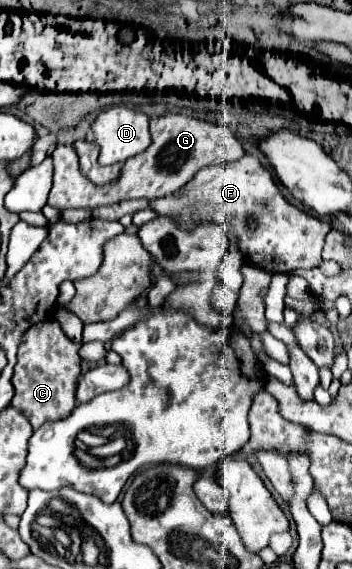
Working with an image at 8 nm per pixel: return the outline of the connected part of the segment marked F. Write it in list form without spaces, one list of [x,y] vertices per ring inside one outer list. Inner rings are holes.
[[[245,154],[241,160],[235,160],[231,164],[221,164],[221,166],[211,166],[211,168],[203,168],[203,172],[197,172],[195,180],[191,180],[189,184],[185,184],[179,192],[175,192],[173,196],[165,196],[165,198],[157,198],[151,200],[151,210],[155,210],[157,214],[167,214],[177,218],[185,228],[193,226],[193,224],[201,224],[201,222],[229,222],[235,228],[235,234],[239,236],[239,248],[241,252],[247,256],[249,254],[249,262],[255,266],[261,266],[267,272],[281,272],[287,274],[291,270],[297,268],[315,268],[321,264],[321,250],[323,250],[323,240],[327,236],[327,232],[331,230],[331,226],[327,226],[327,222],[323,222],[317,216],[311,216],[299,208],[295,208],[293,204],[289,204],[283,194],[279,192],[273,174],[267,166],[263,166],[259,162],[259,158]],[[253,214],[259,224],[255,232],[247,232],[247,216]]]

